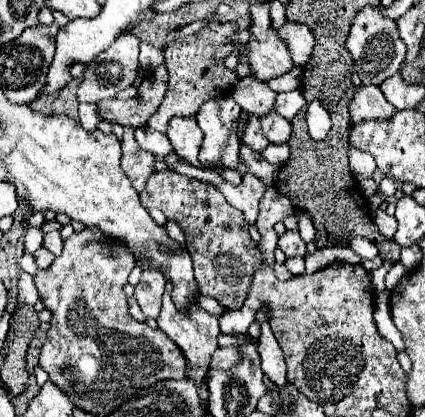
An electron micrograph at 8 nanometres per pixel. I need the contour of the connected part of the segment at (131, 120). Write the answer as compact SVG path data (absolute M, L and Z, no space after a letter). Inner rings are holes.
M159 66L145 74L137 96L129 100L103 100L99 102L99 116L121 126L145 126L149 116L159 108L167 92L167 68Z

